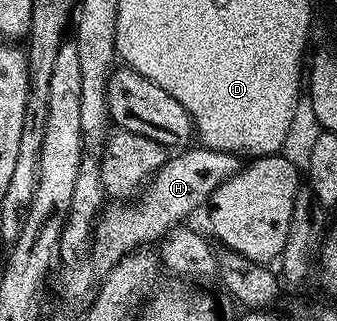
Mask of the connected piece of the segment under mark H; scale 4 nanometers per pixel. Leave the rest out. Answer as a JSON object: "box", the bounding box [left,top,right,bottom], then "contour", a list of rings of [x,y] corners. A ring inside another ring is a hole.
{"box":[92,145,240,272],"contour":[[[201,145],[179,150],[175,155],[178,155],[175,159],[174,156],[167,158],[165,165],[155,173],[154,178],[145,184],[141,198],[137,201],[111,202],[99,214],[92,236],[92,255],[93,258],[94,255],[98,258],[99,272],[109,271],[132,251],[157,244],[167,231],[189,220],[186,218],[197,207],[205,208],[214,190],[224,185],[228,177],[236,174],[240,166],[239,156],[235,152],[217,151]]]}

